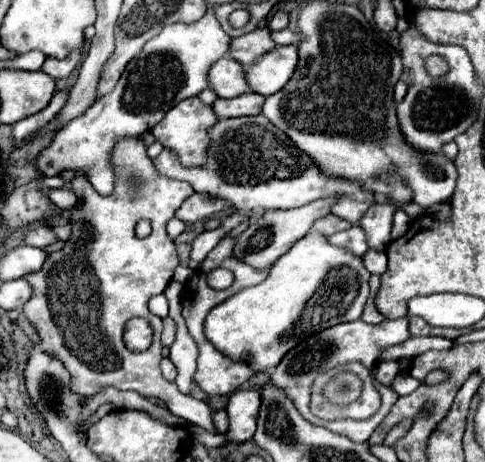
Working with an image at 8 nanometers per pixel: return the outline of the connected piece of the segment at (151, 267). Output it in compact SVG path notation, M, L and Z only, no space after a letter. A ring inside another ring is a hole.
M120 138L116 142L112 168L116 184L110 196L100 196L88 176L72 180L78 204L70 210L70 238L64 250L48 254L38 272L24 276L32 286L32 296L22 312L38 330L42 338L40 348L62 360L72 374L72 390L76 394L92 396L104 386L136 390L142 396L160 398L172 414L212 432L214 424L208 404L180 394L176 384L164 380L160 372L162 320L148 312L148 298L164 292L180 264L176 246L166 234L166 222L194 190L188 182L156 174L146 146L138 138ZM128 172L146 182L140 188L128 188ZM140 220L150 220L152 224L152 232L146 238L136 238L134 234ZM130 318L144 318L154 330L152 344L144 352L132 352L124 344L122 334Z

